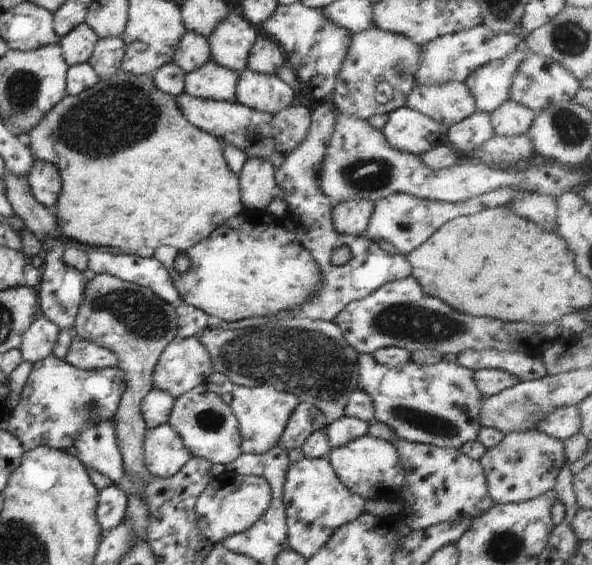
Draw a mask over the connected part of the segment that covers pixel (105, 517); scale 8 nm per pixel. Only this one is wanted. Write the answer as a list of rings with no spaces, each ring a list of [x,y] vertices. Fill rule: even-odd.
[[[117,486],[103,489],[99,492],[96,513],[102,535],[115,529],[127,513],[127,493]]]

